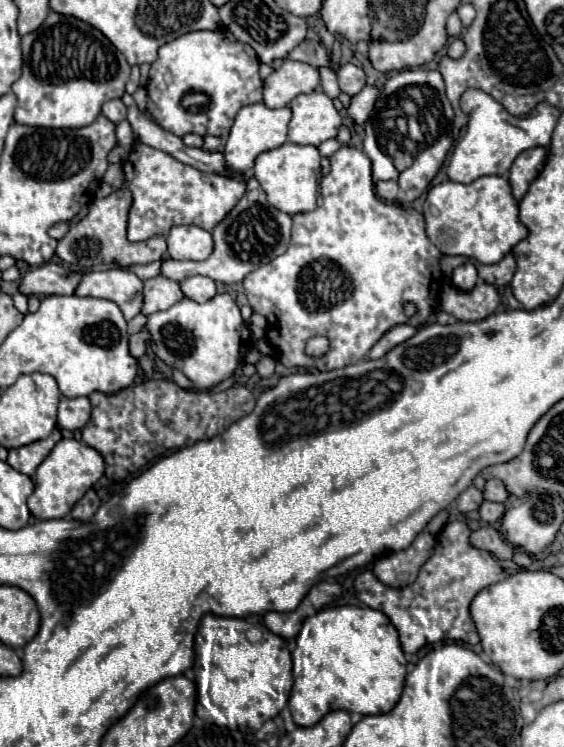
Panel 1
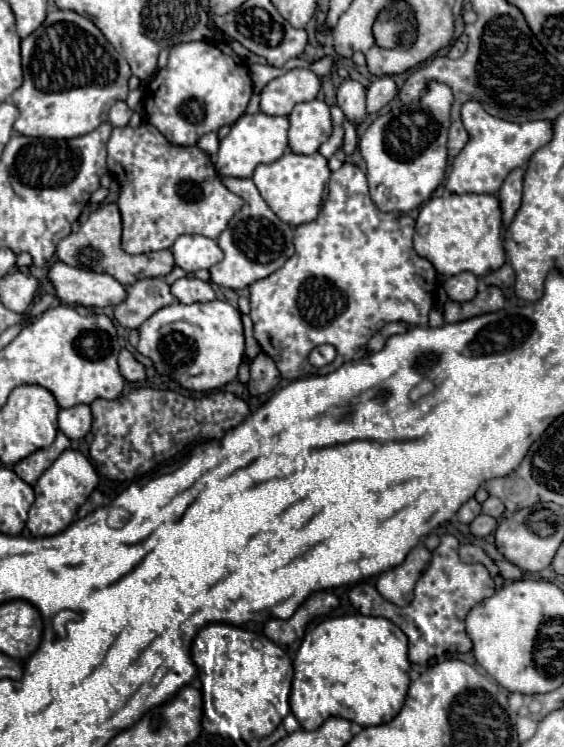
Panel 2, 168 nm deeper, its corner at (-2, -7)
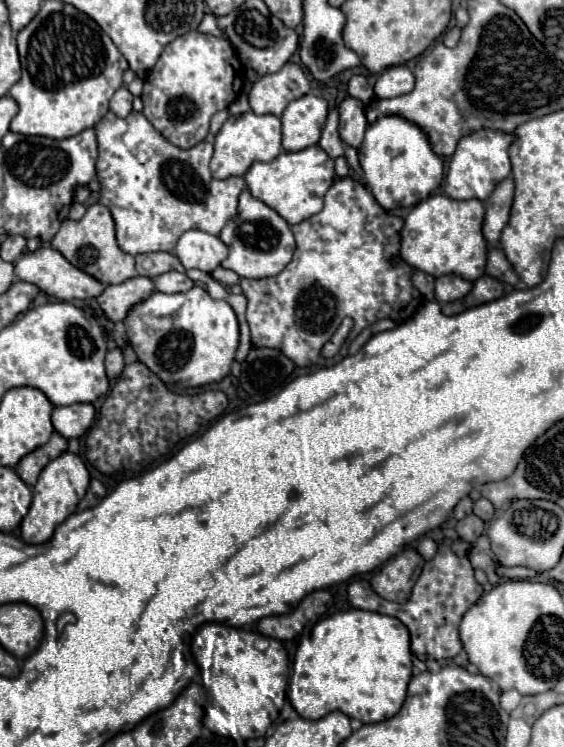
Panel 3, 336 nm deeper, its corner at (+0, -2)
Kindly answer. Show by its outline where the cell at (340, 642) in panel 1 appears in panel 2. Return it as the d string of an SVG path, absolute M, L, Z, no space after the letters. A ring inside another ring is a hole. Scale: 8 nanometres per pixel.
M339 616L327 618L305 634L293 661L293 688L289 706L303 730L317 730L327 718L339 716L361 726L377 726L391 722L407 696L409 688L409 658L407 658L407 636L391 620L381 616Z

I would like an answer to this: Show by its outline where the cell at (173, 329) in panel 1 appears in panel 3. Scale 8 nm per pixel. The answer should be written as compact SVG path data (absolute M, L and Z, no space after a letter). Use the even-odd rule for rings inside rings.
M203 287L173 295L153 291L147 299L129 309L123 323L137 359L163 383L186 383L189 387L199 388L219 383L231 371L239 345L235 311L227 301L211 299Z

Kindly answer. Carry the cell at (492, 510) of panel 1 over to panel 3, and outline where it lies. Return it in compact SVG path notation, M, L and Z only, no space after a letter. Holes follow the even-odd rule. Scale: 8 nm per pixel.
M467 515L465 519L461 519L457 525L455 525L455 531L459 533L459 537L467 543L473 543L477 541L477 537L483 533L483 521L475 515Z

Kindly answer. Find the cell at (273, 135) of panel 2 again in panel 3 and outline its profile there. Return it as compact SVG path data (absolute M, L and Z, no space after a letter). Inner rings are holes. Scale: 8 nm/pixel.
M247 111L243 115L231 115L223 127L219 129L219 133L215 135L215 153L211 159L211 173L215 179L227 179L227 177L235 177L235 175L245 175L247 169L255 163L255 161L273 161L279 153L281 153L281 121L275 115L255 115L253 111Z

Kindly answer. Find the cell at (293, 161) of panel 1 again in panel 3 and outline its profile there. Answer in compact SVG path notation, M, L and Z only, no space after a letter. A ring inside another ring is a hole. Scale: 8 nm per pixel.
M319 145L295 153L283 151L275 161L253 163L245 173L245 183L255 199L275 209L289 225L297 225L323 209L323 197L335 181L333 165L333 159Z

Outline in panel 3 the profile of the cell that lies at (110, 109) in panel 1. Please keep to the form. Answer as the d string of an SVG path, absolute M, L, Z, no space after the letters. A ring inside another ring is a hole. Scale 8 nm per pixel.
M121 87L111 97L111 111L119 117L127 117L131 113L131 101L133 101L133 95L129 93L129 89Z

